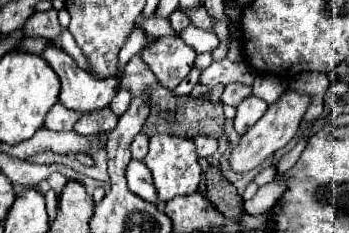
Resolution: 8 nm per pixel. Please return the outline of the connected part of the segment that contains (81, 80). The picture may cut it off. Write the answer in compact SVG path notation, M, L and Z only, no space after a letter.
M58 47L44 49L44 59L60 79L58 101L66 105L66 109L74 109L80 115L100 111L110 105L118 91L118 79L94 79L92 75L78 69L72 57Z

